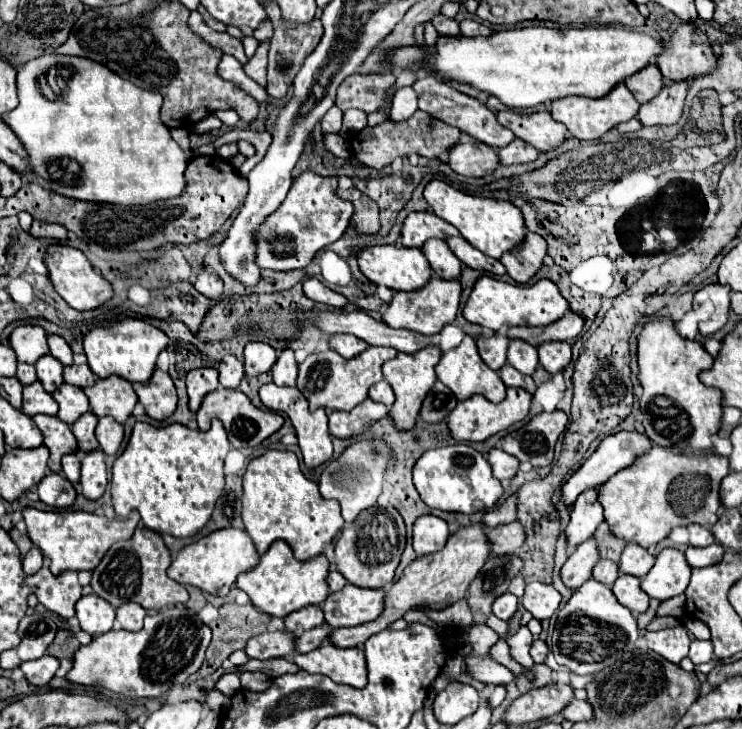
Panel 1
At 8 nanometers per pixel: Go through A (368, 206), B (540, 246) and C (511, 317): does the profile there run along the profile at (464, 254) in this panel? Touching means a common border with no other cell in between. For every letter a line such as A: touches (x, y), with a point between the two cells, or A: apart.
A: apart
B: touches (503, 265)
C: touches (491, 275)

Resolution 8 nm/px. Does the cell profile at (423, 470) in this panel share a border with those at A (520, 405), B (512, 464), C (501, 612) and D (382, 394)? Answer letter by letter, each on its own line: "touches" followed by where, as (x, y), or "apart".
A: touches (461, 441)
B: touches (492, 471)
C: apart
D: apart

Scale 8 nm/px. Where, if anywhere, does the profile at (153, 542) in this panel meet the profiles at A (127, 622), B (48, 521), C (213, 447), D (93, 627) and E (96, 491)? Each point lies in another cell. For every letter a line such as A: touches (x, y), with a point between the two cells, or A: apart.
A: touches (136, 603)
B: touches (112, 545)
C: touches (154, 530)
D: touches (105, 600)
E: apart

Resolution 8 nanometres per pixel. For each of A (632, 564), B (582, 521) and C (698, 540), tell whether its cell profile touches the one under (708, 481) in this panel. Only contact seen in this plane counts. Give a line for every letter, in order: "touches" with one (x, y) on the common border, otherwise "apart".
A: touches (638, 544)
B: touches (600, 504)
C: touches (699, 524)

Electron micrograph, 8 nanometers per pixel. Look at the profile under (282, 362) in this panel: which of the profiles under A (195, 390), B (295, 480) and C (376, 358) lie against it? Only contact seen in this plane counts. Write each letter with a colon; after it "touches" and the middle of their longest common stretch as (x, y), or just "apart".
A: apart
B: apart
C: touches (297, 375)

